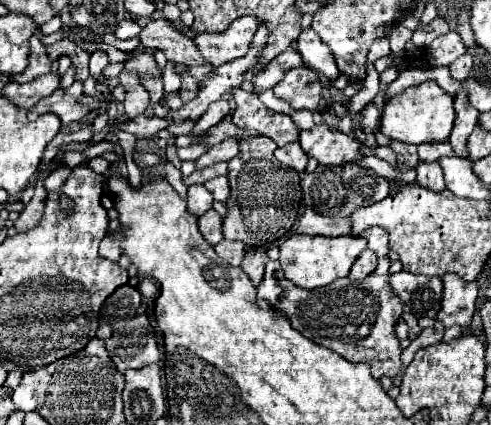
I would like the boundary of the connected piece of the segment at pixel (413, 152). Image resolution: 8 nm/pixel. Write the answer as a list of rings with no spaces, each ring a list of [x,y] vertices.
[[[392,140],[390,147],[396,153],[399,170],[409,170],[416,167],[419,162],[416,145]]]

